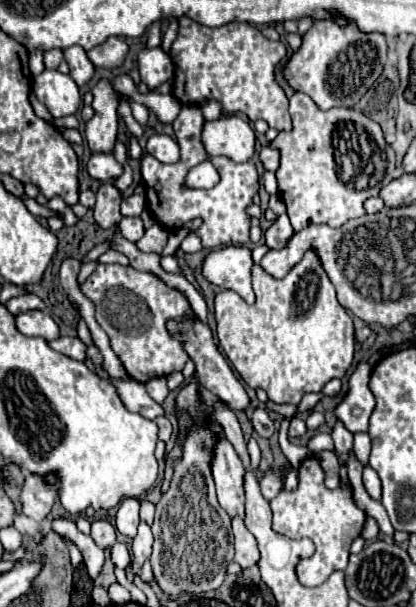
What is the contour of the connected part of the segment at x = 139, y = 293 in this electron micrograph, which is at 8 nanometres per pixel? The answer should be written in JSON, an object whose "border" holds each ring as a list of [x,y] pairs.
{"border":[[[99,263],[97,269],[93,271],[93,275],[83,283],[83,293],[93,301],[95,309],[97,309],[97,313],[95,313],[97,323],[109,335],[111,347],[121,357],[131,379],[135,379],[139,383],[147,383],[153,377],[167,377],[169,373],[183,371],[189,355],[183,347],[183,341],[175,339],[167,331],[167,321],[185,323],[185,321],[195,321],[197,315],[195,315],[195,311],[191,309],[189,301],[183,297],[181,291],[165,285],[153,273],[143,273],[143,271],[137,271],[133,267],[123,267],[123,265],[103,265],[103,263]]]}

